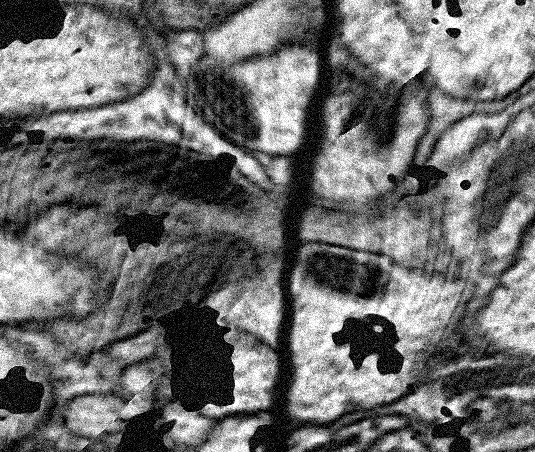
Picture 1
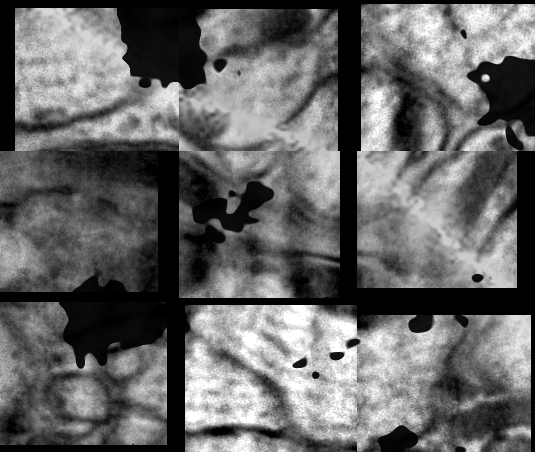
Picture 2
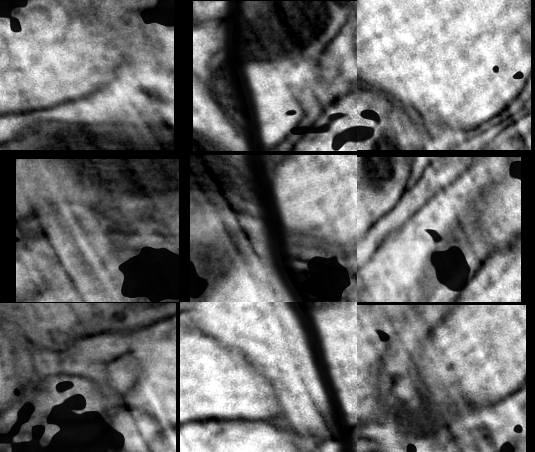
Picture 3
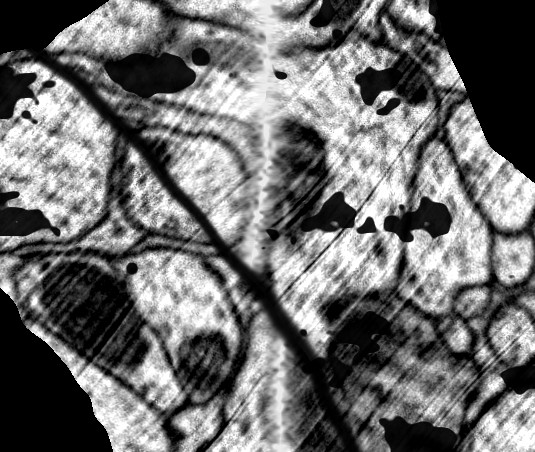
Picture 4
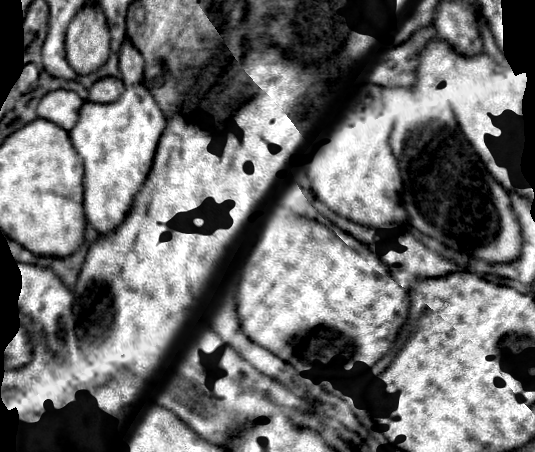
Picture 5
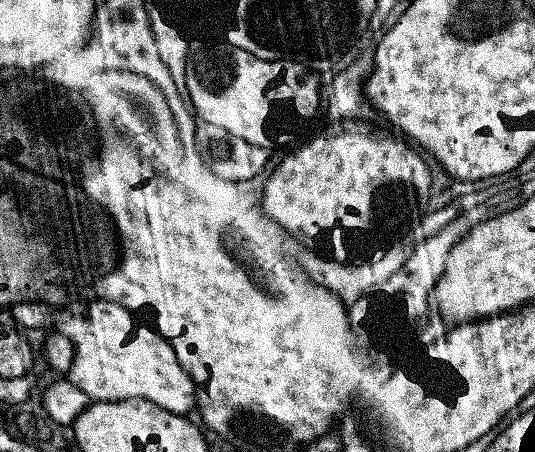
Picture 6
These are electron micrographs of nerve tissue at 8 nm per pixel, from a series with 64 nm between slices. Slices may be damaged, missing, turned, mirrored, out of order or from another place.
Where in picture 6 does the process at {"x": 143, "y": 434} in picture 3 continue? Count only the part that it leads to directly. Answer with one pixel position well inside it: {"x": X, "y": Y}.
{"x": 64, "y": 401}

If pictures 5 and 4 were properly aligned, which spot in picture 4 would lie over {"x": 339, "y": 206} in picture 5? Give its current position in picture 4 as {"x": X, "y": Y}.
{"x": 180, "y": 257}

